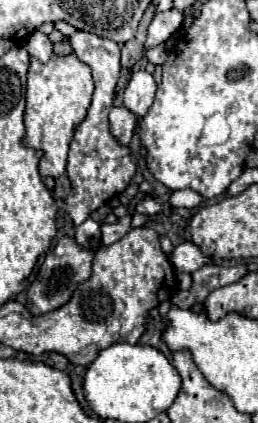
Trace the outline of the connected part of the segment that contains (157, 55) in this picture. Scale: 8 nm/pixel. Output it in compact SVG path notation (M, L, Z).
M158 44L154 48L146 48L146 58L152 64L164 64L164 60L166 60L166 48L164 48L164 44Z

